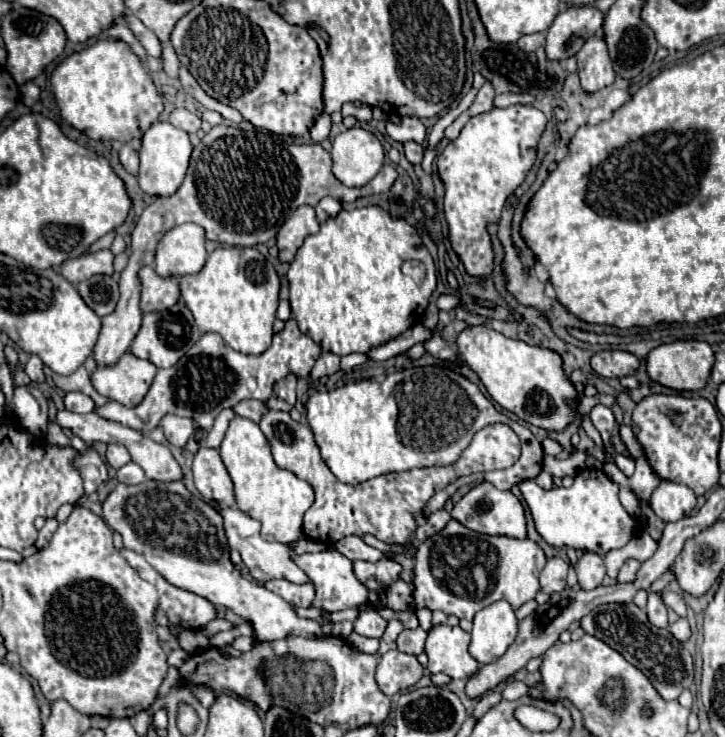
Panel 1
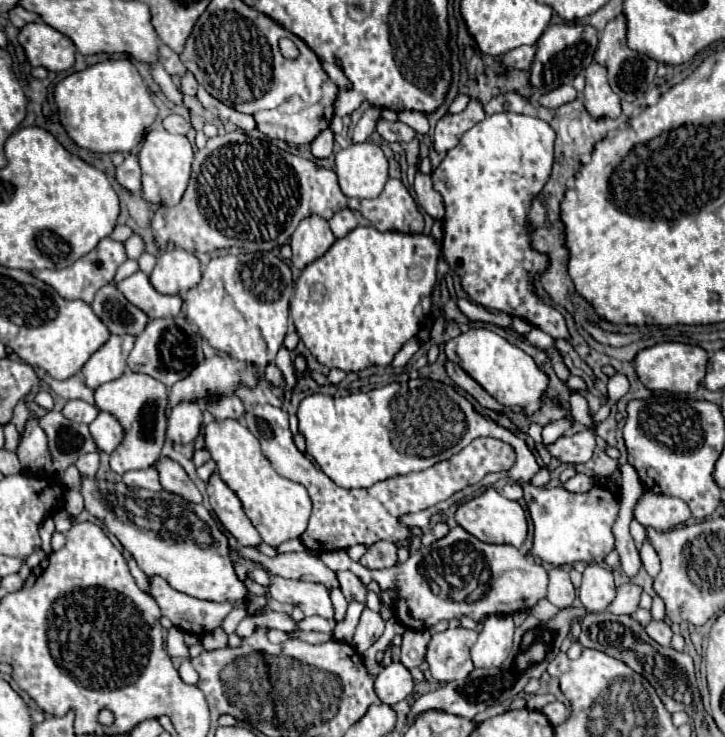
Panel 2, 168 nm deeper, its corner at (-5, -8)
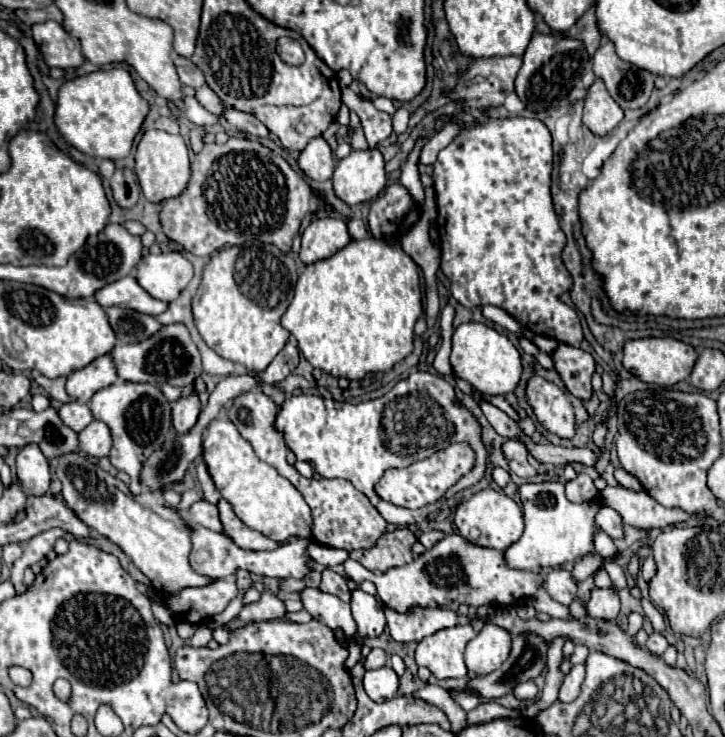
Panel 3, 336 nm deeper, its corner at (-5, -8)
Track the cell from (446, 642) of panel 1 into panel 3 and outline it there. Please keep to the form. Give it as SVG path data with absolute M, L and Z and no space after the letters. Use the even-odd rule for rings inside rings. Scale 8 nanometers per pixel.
M456 625L424 637L416 649L416 663L428 667L436 679L466 677L468 667L464 663L464 649L474 637L472 625Z

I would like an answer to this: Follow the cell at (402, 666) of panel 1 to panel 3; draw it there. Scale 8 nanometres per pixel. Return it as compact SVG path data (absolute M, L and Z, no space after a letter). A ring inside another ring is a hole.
M384 665L382 669L376 669L376 671L366 671L364 675L364 689L370 695L370 699L376 703L396 697L398 683L400 679L390 665Z

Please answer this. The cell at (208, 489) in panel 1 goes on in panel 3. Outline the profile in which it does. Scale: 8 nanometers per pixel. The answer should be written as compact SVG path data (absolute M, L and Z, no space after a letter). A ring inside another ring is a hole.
M226 499L218 501L218 511L220 511L220 521L224 525L224 533L242 549L252 549L252 551L272 551L280 547L276 541L264 537L262 533L248 529L232 511L232 505Z

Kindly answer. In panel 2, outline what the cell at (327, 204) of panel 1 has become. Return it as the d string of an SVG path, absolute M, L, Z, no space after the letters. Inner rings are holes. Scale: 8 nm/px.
M342 209L342 211L338 211L338 213L330 219L330 227L332 227L334 235L340 239L340 237L344 237L346 233L350 233L352 229L356 229L356 227L358 227L358 221L356 221L356 217L354 217L354 213L352 213L350 209Z

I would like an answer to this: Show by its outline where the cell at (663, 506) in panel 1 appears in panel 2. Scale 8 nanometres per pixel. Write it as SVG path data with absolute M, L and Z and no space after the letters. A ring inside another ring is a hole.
M646 491L634 505L634 519L644 527L654 527L656 531L668 531L690 519L688 505L678 497L656 495Z

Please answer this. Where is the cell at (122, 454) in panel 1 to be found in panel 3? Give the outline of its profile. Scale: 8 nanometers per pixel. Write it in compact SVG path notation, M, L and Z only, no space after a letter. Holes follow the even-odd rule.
M116 381L98 393L94 393L90 401L90 409L94 419L104 421L112 431L112 451L110 463L118 469L128 473L130 477L130 491L140 493L140 471L146 459L158 451L164 443L164 437L170 429L170 403L160 391L160 387L152 383L132 383L132 381Z

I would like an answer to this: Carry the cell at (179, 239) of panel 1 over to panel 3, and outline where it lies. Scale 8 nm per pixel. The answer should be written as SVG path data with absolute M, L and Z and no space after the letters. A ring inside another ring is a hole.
M182 253L146 255L138 261L136 279L156 299L172 303L192 281L192 263Z

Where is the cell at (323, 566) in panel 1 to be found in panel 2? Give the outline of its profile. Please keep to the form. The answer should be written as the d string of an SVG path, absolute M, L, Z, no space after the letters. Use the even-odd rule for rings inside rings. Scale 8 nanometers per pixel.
M236 547L234 549L238 557L244 557L252 563L262 565L268 575L278 575L284 579L300 579L300 581L314 581L322 583L328 589L338 587L336 573L328 569L318 555L310 551L300 551L300 553L278 553L274 557L266 557L264 553L258 553L254 547Z

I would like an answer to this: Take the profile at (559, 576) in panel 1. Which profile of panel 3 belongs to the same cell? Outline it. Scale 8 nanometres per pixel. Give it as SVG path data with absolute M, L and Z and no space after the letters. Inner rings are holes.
M554 569L546 575L546 583L544 583L546 591L550 593L550 597L562 605L570 605L576 599L576 583L570 575L570 571L566 569Z

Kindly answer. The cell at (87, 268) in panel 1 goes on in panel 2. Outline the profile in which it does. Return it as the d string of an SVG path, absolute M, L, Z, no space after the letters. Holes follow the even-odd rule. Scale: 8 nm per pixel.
M110 237L102 239L96 247L96 255L88 259L78 259L74 265L66 267L66 269L42 269L42 271L32 271L34 277L38 277L40 281L46 281L50 287L54 287L62 297L66 299L82 299L86 303L92 303L96 291L108 283L114 281L114 273L118 269L118 265L122 265L128 257L126 257L126 249L124 243L114 241ZM96 257L96 259L94 259Z

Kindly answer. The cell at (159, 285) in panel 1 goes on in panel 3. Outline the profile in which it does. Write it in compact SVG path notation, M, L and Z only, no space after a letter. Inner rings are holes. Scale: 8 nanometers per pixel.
M126 275L126 277L122 277L122 281L114 281L114 285L106 285L106 289L100 289L96 301L102 307L124 305L124 307L136 309L136 311L152 315L152 317L156 317L156 315L160 315L160 313L164 313L168 309L168 303L148 295L138 285L134 275Z

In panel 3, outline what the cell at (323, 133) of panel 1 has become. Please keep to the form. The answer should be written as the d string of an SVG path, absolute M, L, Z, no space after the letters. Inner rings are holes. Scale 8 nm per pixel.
M324 137L312 139L306 145L306 149L300 153L298 165L308 177L312 177L316 181L330 179L332 173L334 173L336 163L334 163L334 155L332 155L332 149L326 143L326 139Z

